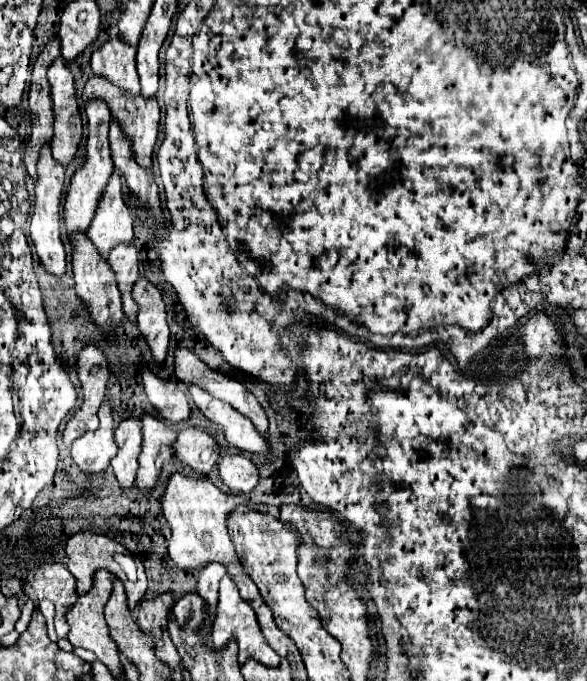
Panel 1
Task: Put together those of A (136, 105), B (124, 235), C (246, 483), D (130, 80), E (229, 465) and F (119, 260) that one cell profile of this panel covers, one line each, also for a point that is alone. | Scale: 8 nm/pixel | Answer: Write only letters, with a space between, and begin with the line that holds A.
A
B
C E
D
F

